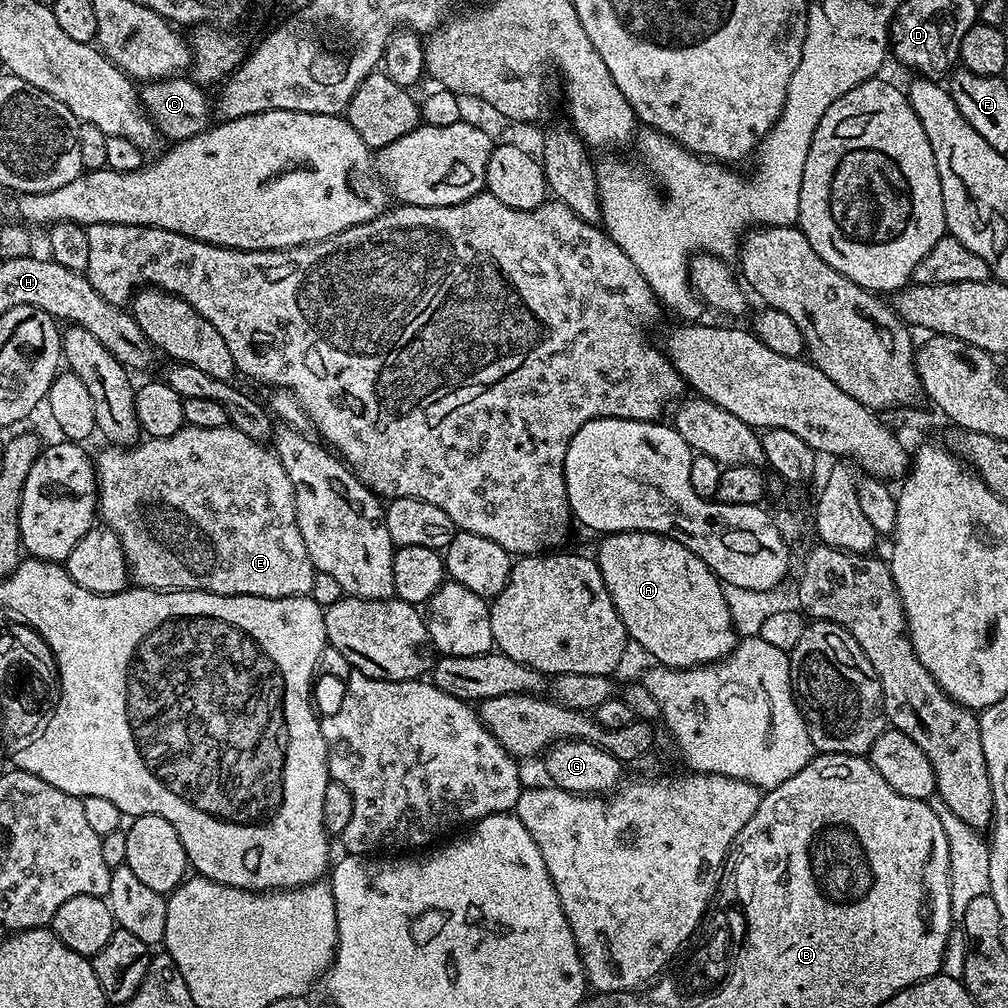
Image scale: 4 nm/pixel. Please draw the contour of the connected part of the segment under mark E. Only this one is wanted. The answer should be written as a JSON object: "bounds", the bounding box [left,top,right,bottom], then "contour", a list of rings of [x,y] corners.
{"bounds":[95,427,318,598],"contour":[[[182,427],[169,436],[144,438],[131,446],[108,446],[105,452],[95,457],[98,481],[98,516],[107,527],[113,528],[122,542],[122,550],[128,559],[130,576],[139,587],[157,590],[183,590],[185,592],[213,592],[223,596],[261,596],[262,598],[290,598],[306,596],[313,590],[318,573],[302,542],[302,530],[298,530],[298,514],[294,502],[294,486],[290,474],[282,466],[271,447],[250,438],[234,427],[202,430]]]}

